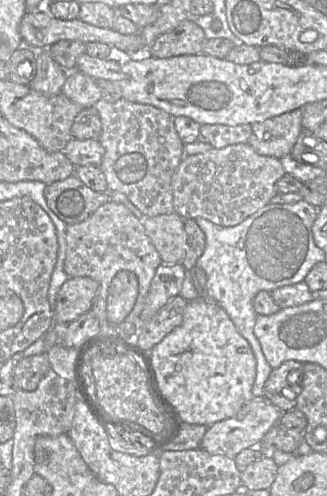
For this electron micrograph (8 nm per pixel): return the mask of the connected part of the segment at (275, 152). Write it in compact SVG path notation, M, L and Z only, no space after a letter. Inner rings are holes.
M296 109L251 125L248 145L259 155L280 159L291 153L303 130L302 111Z

